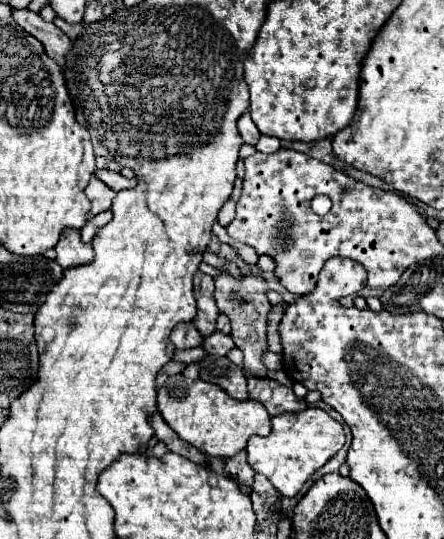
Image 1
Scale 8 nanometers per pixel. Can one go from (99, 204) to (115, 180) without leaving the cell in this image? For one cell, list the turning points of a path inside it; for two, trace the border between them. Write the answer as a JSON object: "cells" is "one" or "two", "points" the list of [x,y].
{"cells":"two","points":[[93,176],[96,177],[99,181],[104,182],[104,184],[106,184],[108,188],[115,190],[117,193]]}

